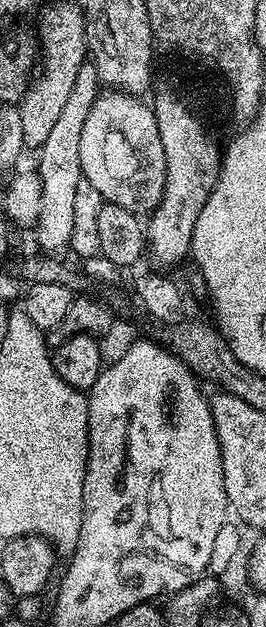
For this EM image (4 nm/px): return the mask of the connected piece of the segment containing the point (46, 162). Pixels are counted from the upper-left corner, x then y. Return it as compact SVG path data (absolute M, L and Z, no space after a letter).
M86 58L77 77L74 78L73 89L62 106L57 123L50 130L49 137L38 149L38 165L36 171L41 182L40 208L34 233L44 252L64 250L69 242L70 231L74 220L75 187L82 179L81 159L78 156L79 139L82 125L89 114L89 108L100 93L97 67L90 58Z

